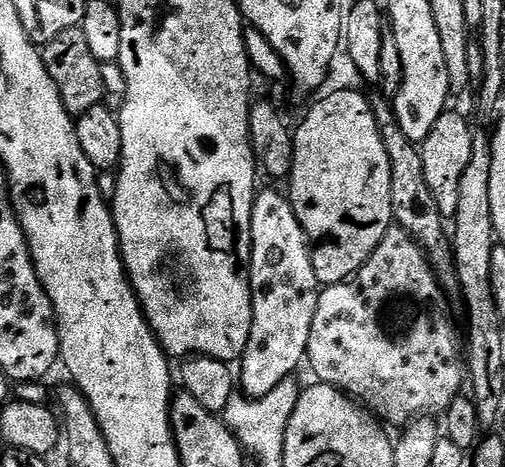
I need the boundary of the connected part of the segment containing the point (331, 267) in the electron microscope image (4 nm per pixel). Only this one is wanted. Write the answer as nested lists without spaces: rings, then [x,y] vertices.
[[[331,92],[307,112],[293,132],[295,157],[289,199],[313,245],[313,270],[320,285],[350,280],[393,227],[389,154],[381,142],[371,101],[359,92]]]

